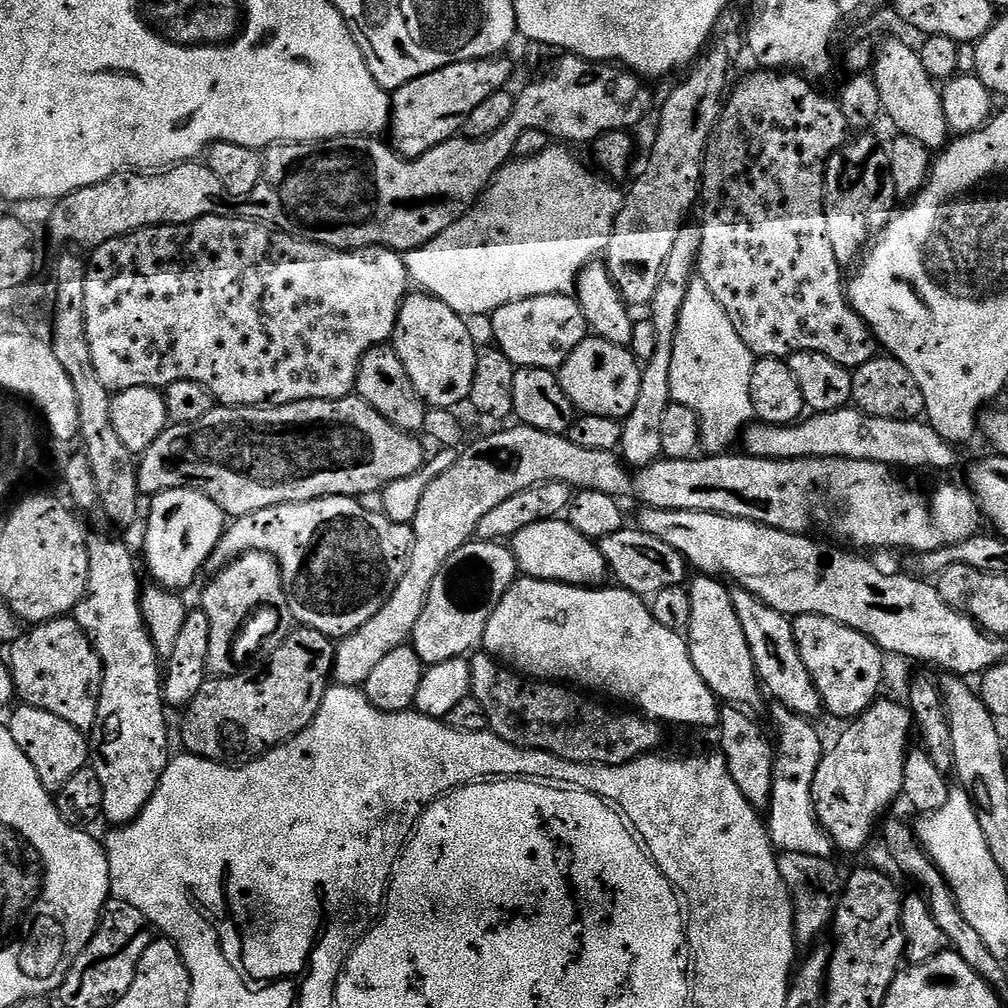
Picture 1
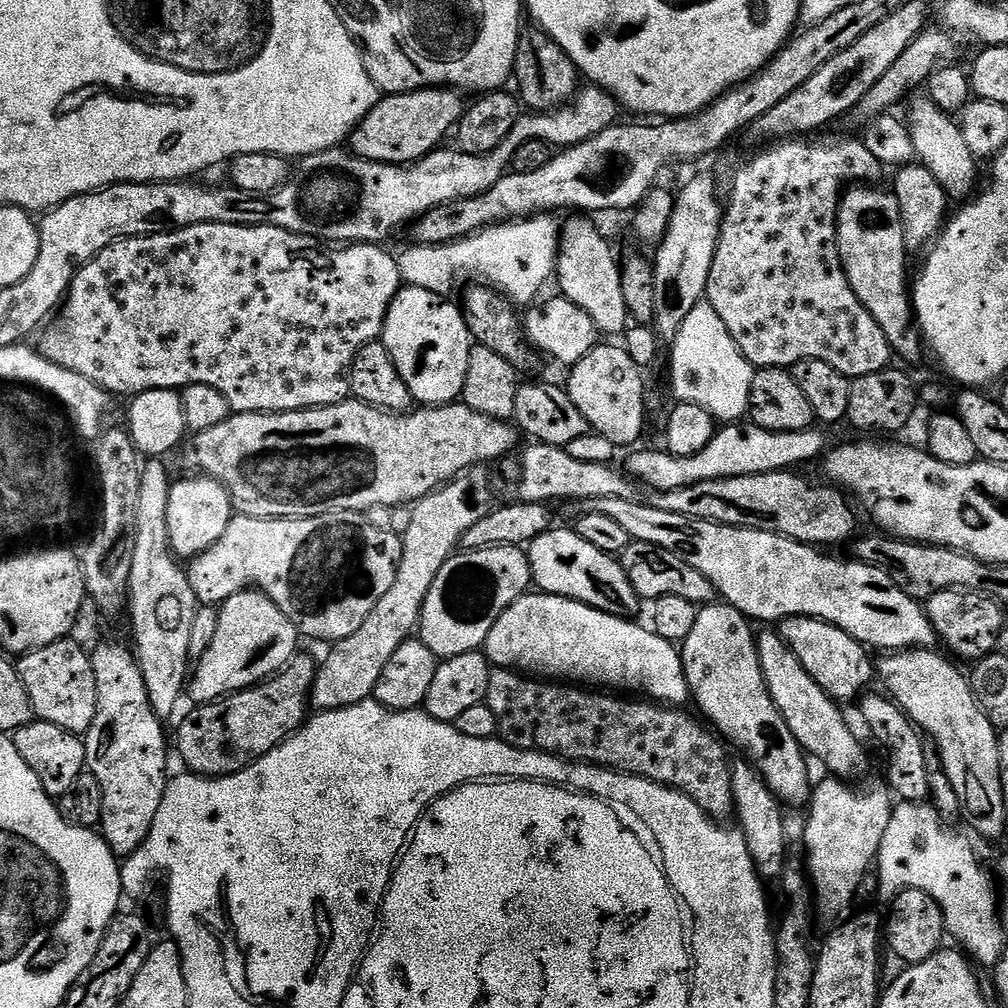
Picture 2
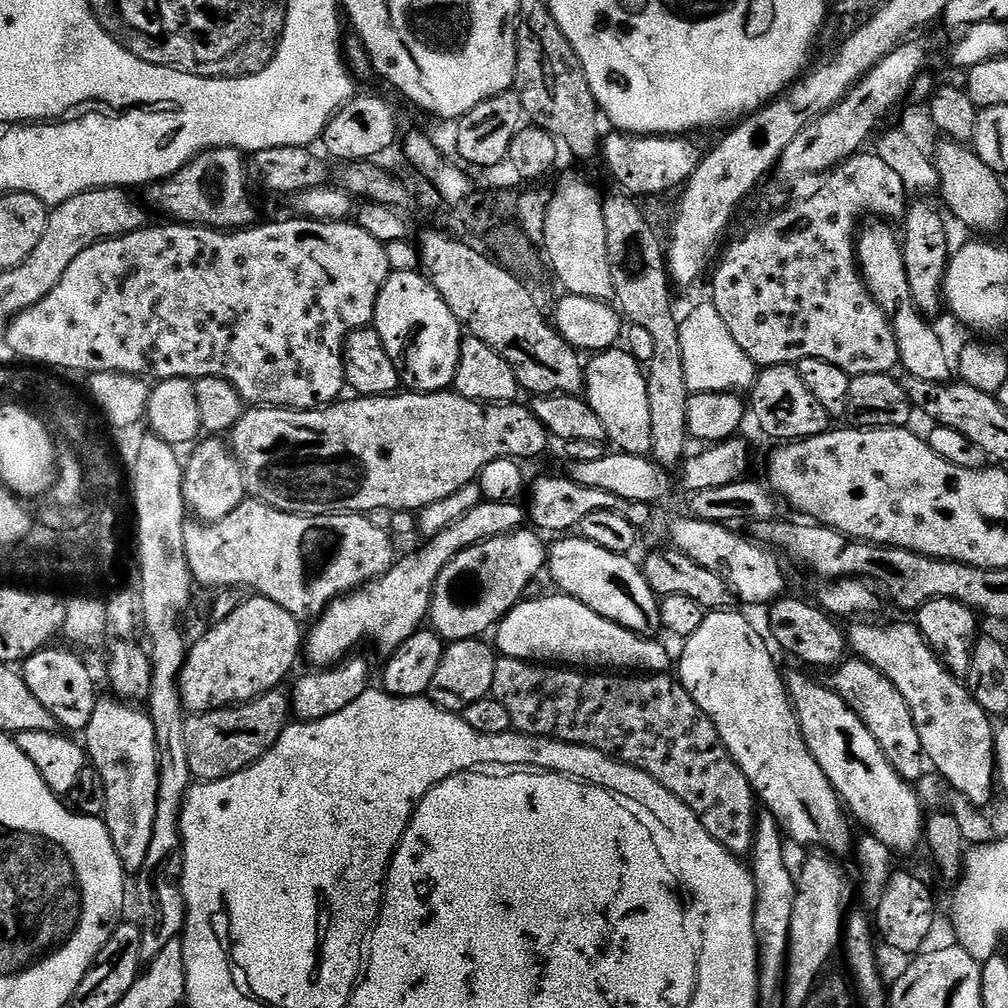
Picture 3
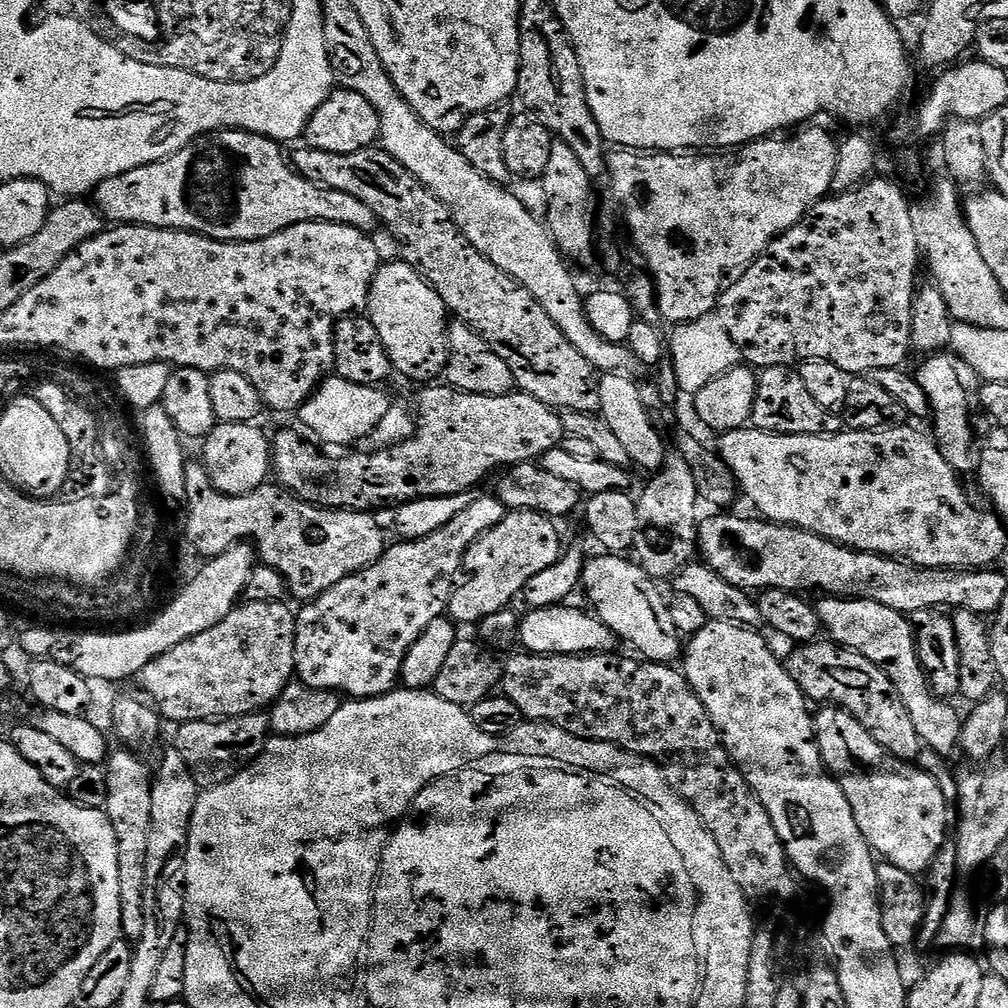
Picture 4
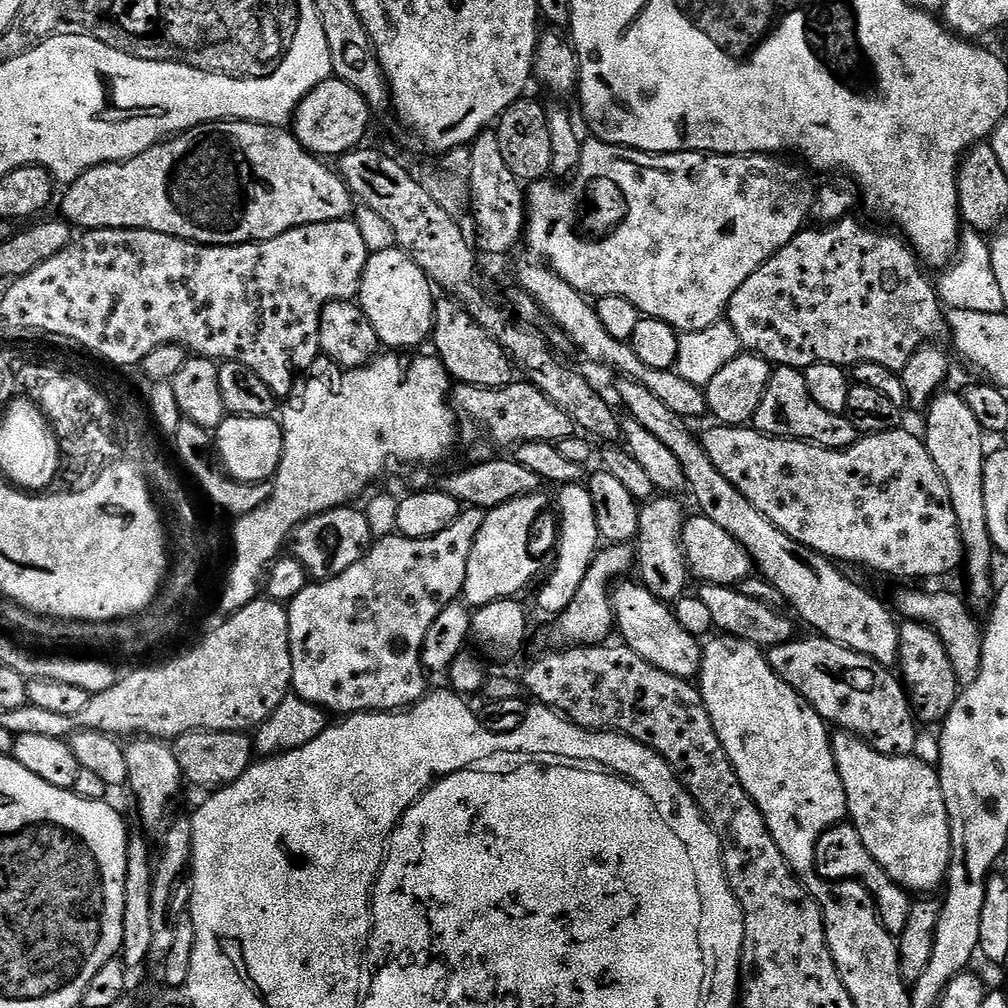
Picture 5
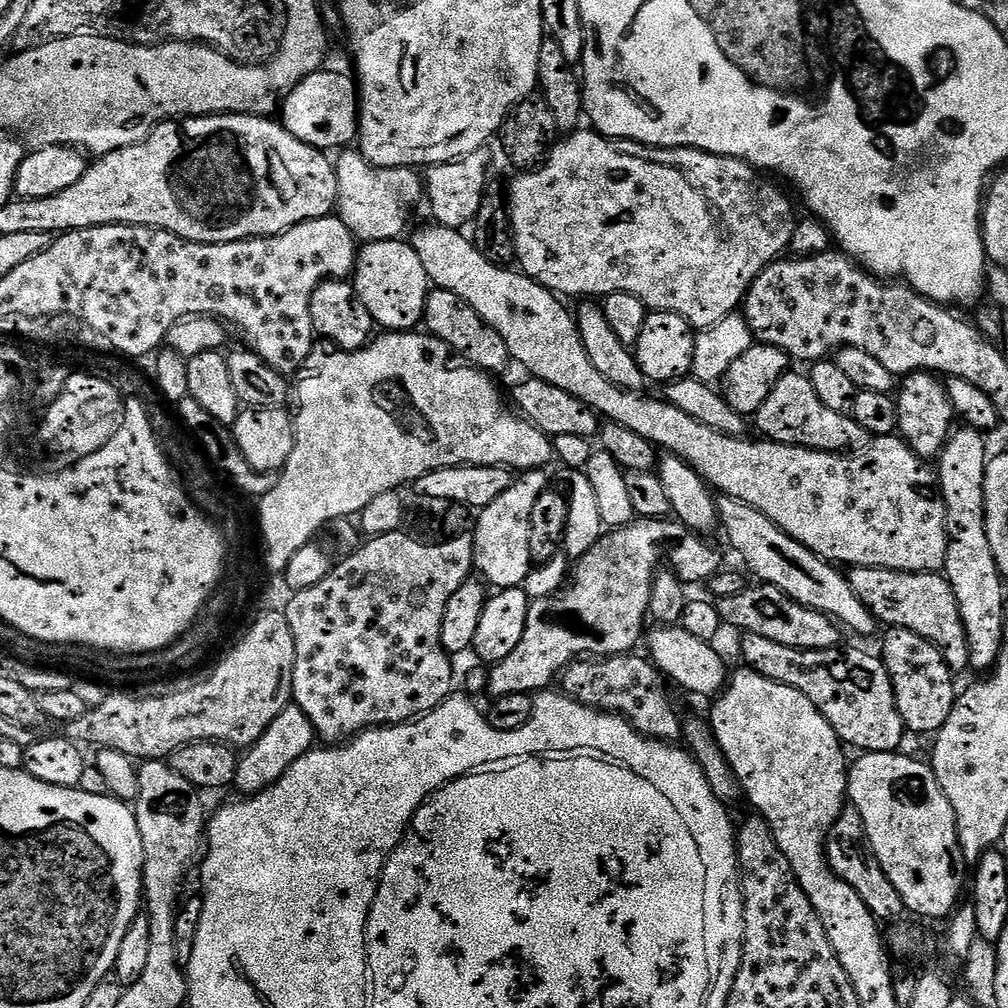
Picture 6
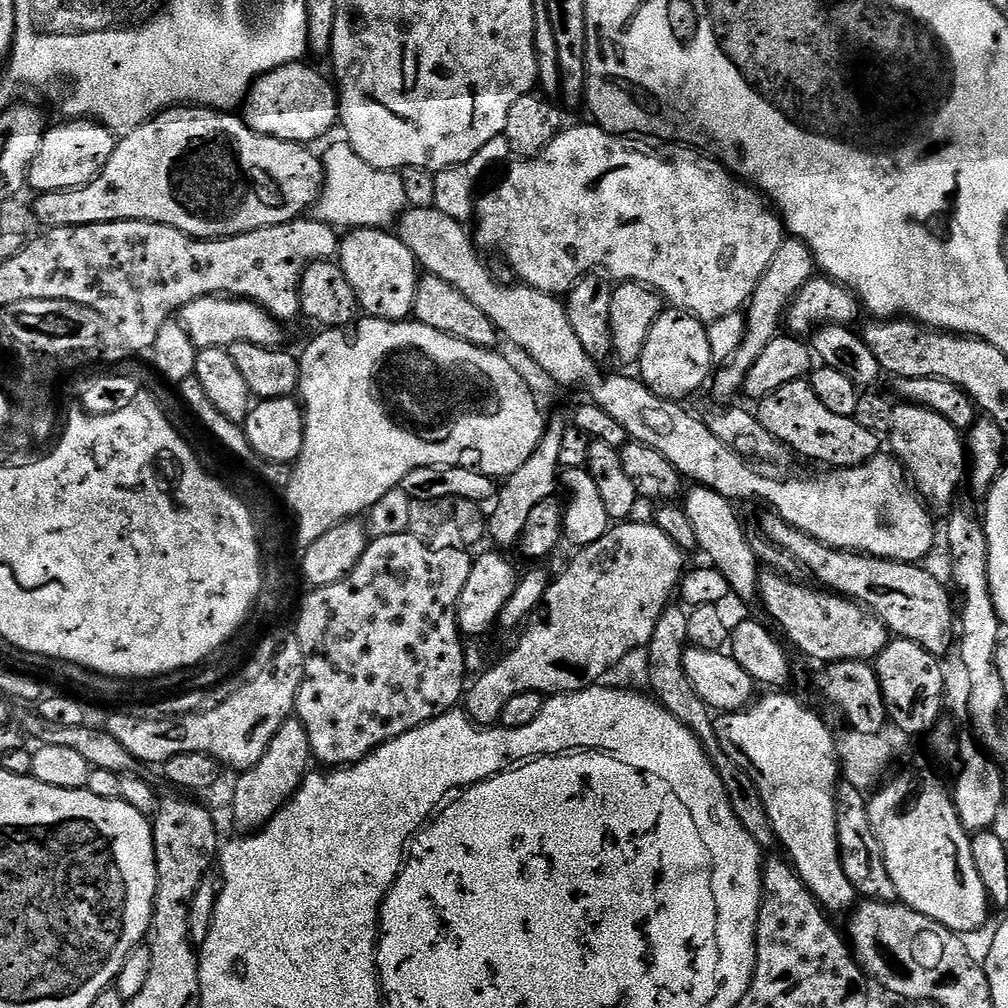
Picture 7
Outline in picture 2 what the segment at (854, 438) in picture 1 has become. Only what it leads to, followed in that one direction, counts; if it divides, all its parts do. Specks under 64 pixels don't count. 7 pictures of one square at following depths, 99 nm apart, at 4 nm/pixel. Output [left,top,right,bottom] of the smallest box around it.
[628,422,824,490]

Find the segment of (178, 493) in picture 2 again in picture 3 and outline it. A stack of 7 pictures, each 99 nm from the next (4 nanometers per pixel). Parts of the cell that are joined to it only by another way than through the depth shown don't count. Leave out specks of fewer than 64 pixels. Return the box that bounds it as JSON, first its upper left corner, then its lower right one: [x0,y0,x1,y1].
[184,438,246,522]

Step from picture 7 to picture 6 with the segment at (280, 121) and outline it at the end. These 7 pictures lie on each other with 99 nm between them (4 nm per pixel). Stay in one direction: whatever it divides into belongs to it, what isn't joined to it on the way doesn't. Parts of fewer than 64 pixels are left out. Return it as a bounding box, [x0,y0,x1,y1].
[282,70,360,150]

